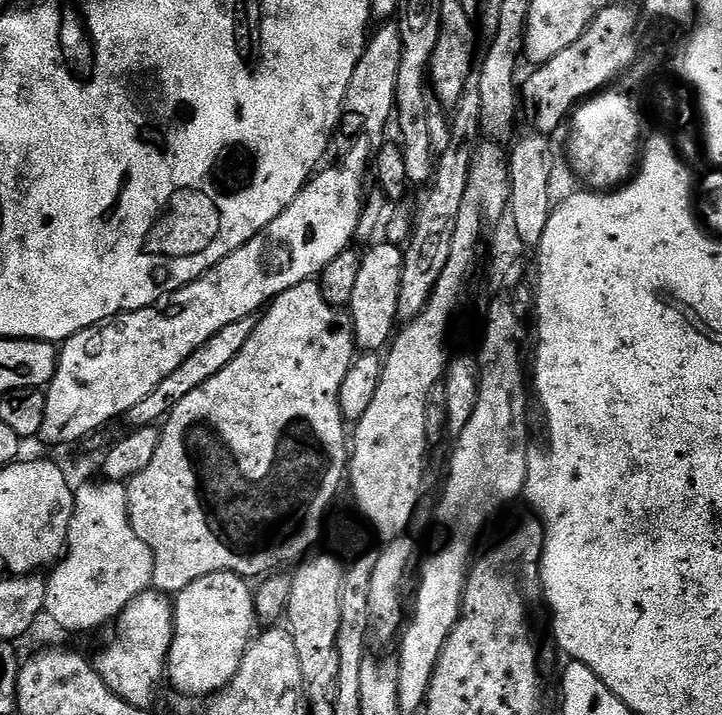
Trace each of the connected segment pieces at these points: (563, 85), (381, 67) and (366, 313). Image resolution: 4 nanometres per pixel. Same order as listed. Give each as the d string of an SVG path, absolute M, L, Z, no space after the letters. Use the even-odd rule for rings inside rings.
M613 2L596 15L574 46L566 46L566 50L554 58L543 61L537 67L540 69L528 80L528 100L532 103L532 112L540 127L537 129L544 134L553 132L557 126L565 123L566 117L581 101L607 89L616 79L614 74L617 68L628 64L633 52L638 51L636 34L641 30L639 14L628 4Z
M399 23L385 24L388 24L385 28L377 27L371 33L344 99L342 132L348 136L360 136L363 132L372 136L375 132L382 131L387 126L388 119L391 121L397 111L395 90L398 86L398 70L401 69L402 63L402 30Z
M383 242L384 244L376 244L368 253L364 252L360 257L360 269L358 270L358 280L354 286L353 298L350 305L351 311L354 313L355 323L358 325L356 329L356 342L361 349L364 350L380 350L393 339L394 333L397 331L399 290L402 288L402 272L404 264L405 249L396 242Z

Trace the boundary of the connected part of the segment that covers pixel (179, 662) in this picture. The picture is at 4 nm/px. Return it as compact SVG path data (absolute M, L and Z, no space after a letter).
M215 572L206 574L206 578L190 582L190 586L175 593L174 635L172 649L168 651L166 676L182 695L207 698L213 692L221 692L232 681L234 674L238 674L244 653L252 643L257 631L256 624L258 625L254 588L248 584L251 583L235 572Z

